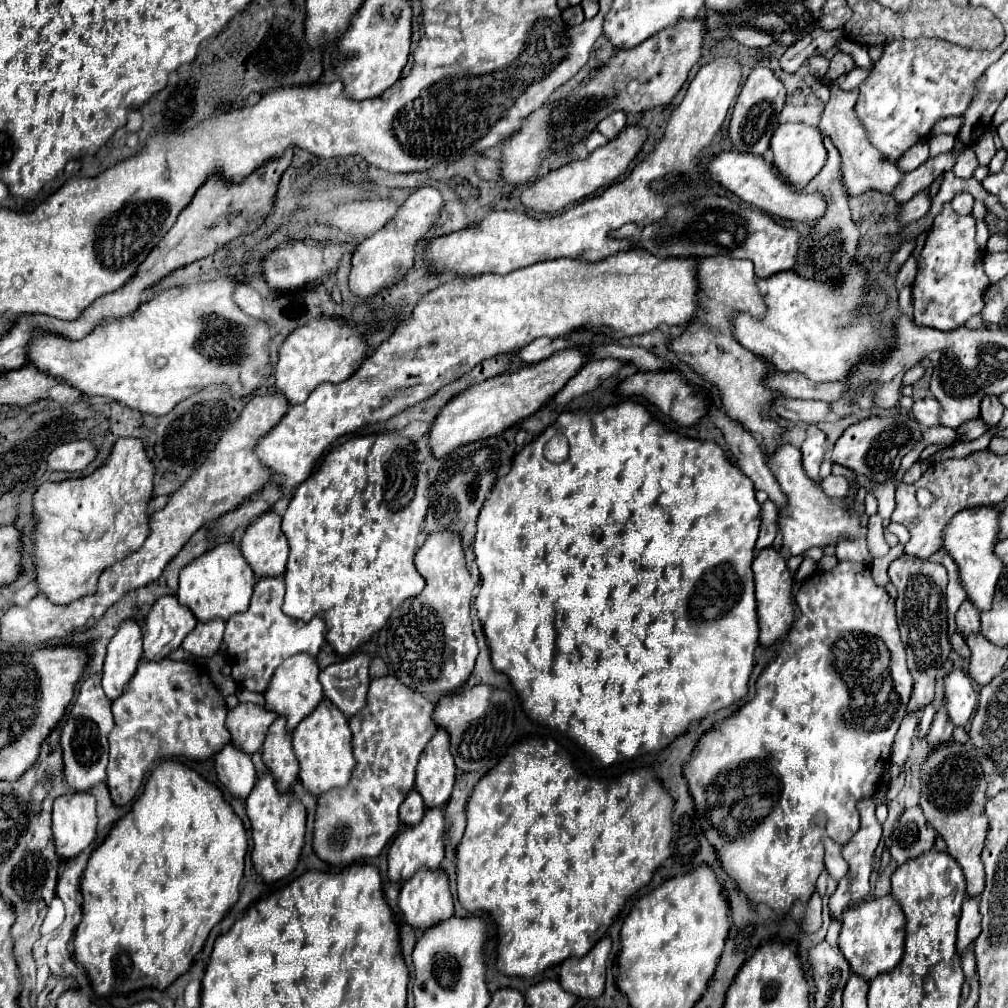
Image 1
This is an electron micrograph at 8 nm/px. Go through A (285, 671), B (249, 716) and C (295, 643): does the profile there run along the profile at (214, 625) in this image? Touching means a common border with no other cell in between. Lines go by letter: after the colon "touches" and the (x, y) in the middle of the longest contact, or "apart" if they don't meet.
A: apart
B: apart
C: touches (224, 631)

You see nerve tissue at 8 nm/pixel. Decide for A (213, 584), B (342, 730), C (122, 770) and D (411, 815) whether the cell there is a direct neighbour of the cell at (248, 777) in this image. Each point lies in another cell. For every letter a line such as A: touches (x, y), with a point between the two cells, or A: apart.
A: apart
B: apart
C: touches (221, 748)
D: apart

